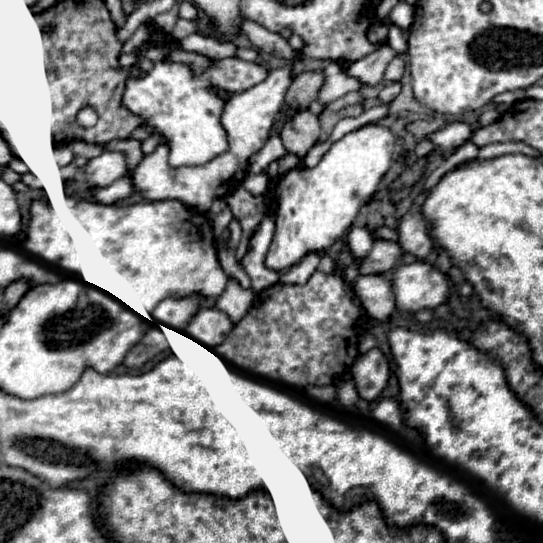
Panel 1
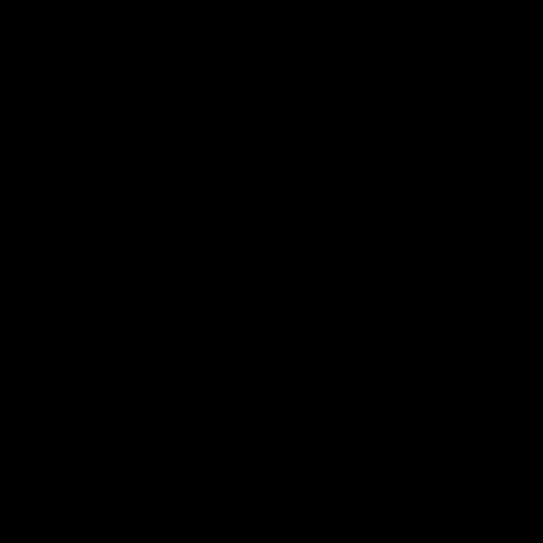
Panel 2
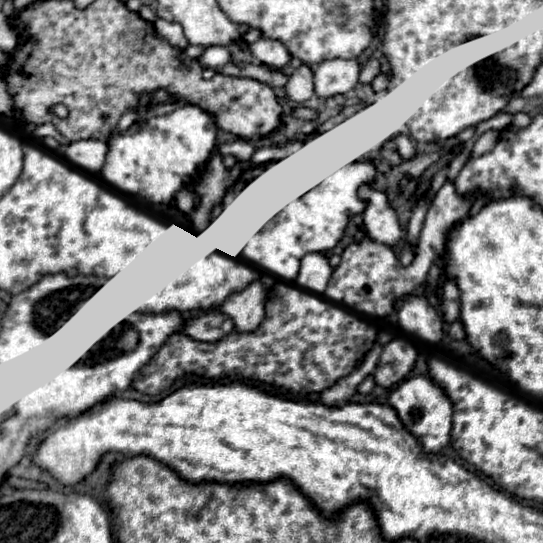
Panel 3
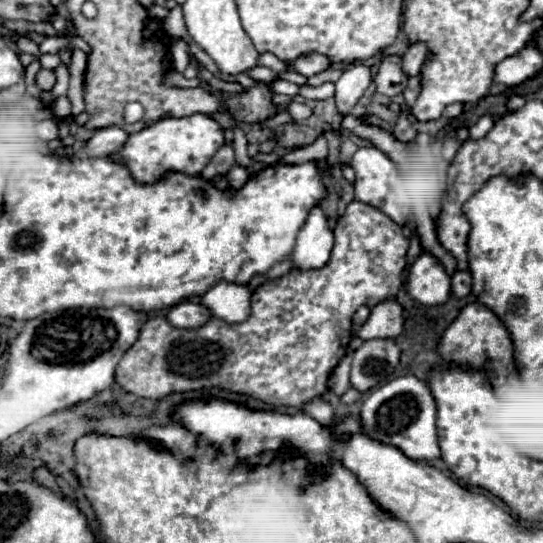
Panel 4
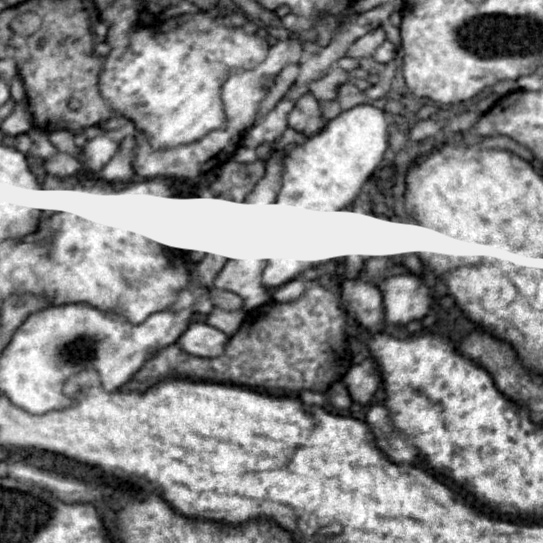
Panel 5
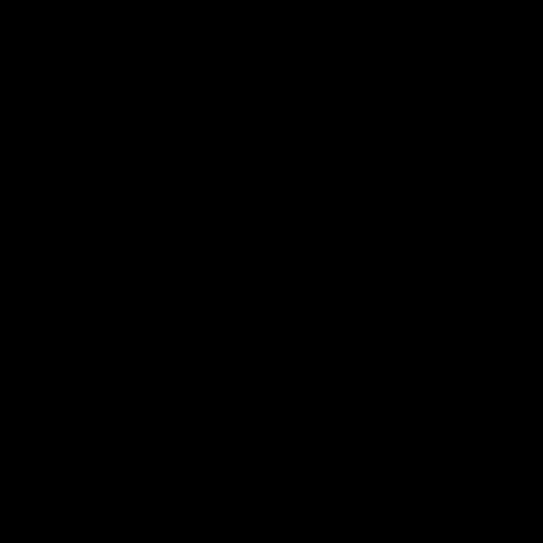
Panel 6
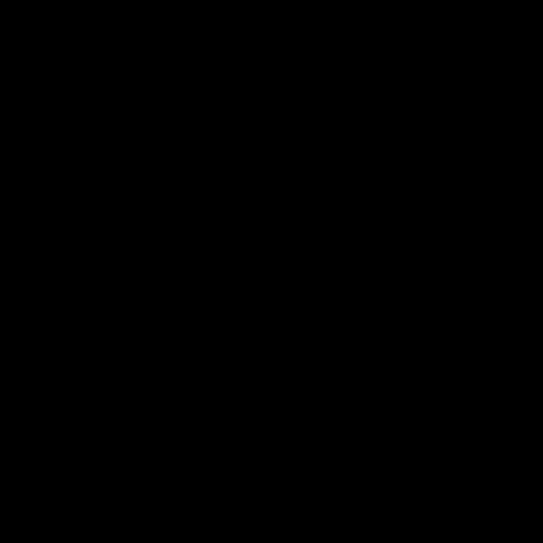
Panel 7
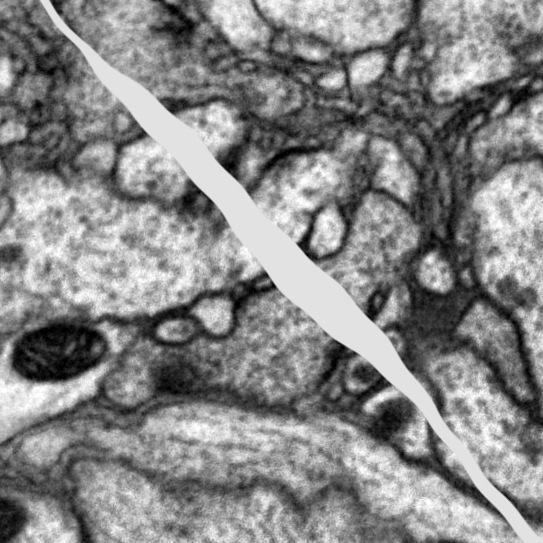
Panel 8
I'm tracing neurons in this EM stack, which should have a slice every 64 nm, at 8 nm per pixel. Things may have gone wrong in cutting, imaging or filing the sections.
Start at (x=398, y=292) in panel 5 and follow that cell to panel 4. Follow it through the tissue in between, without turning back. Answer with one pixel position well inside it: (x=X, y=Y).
(x=427, y=284)

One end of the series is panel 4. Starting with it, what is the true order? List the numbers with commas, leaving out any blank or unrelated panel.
4, 8, 3, 1, 5

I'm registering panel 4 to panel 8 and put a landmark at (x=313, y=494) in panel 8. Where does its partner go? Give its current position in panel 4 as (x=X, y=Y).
(x=315, y=492)

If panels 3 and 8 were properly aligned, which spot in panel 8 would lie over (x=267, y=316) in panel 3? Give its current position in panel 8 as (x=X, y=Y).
(x=237, y=320)

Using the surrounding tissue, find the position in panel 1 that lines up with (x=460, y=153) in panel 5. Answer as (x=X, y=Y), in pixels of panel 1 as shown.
(x=472, y=158)

